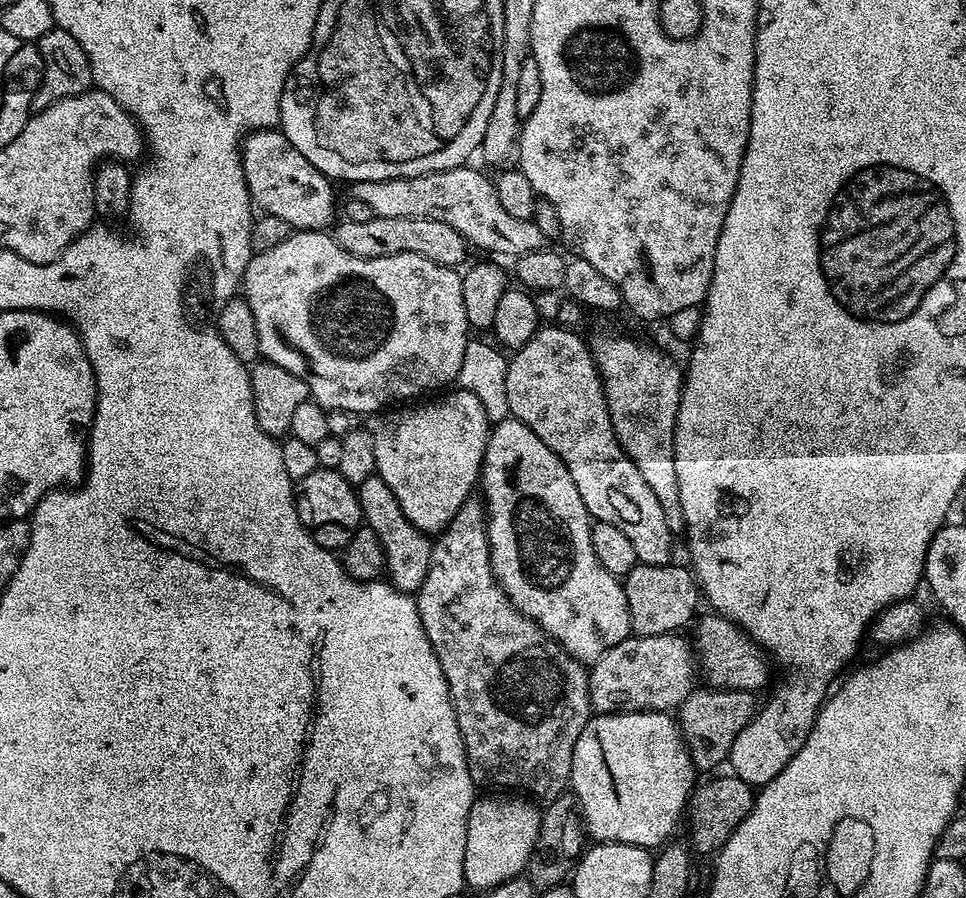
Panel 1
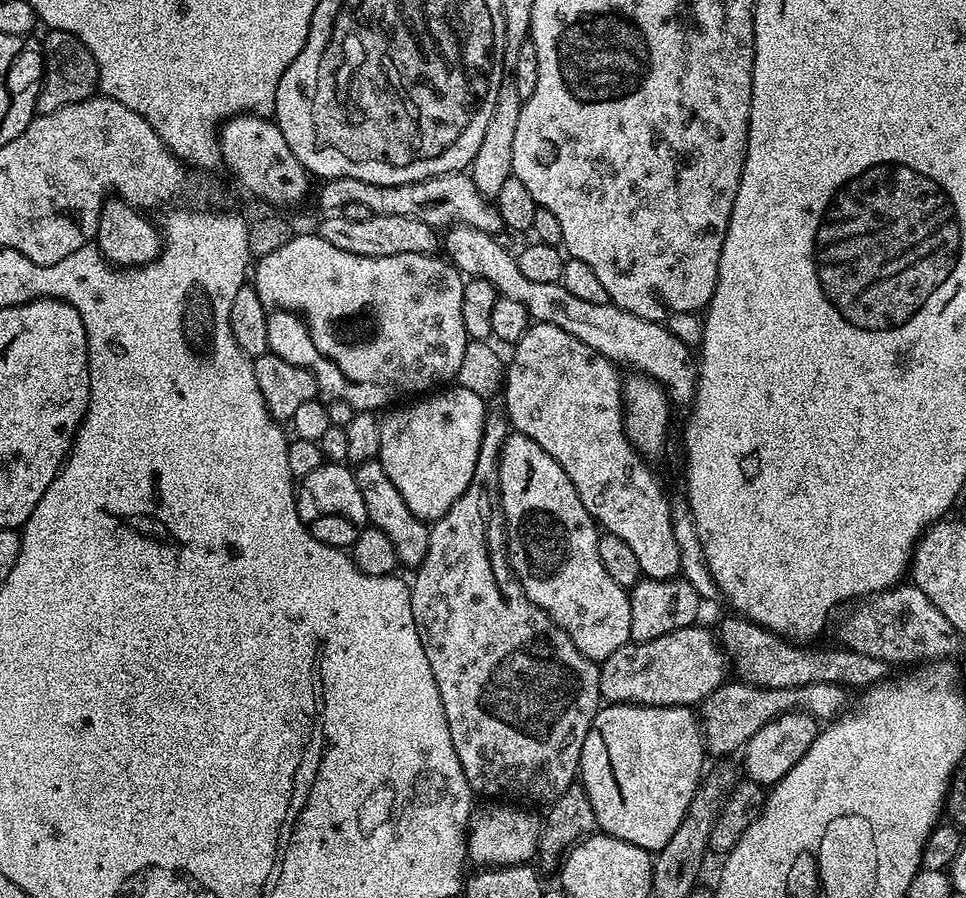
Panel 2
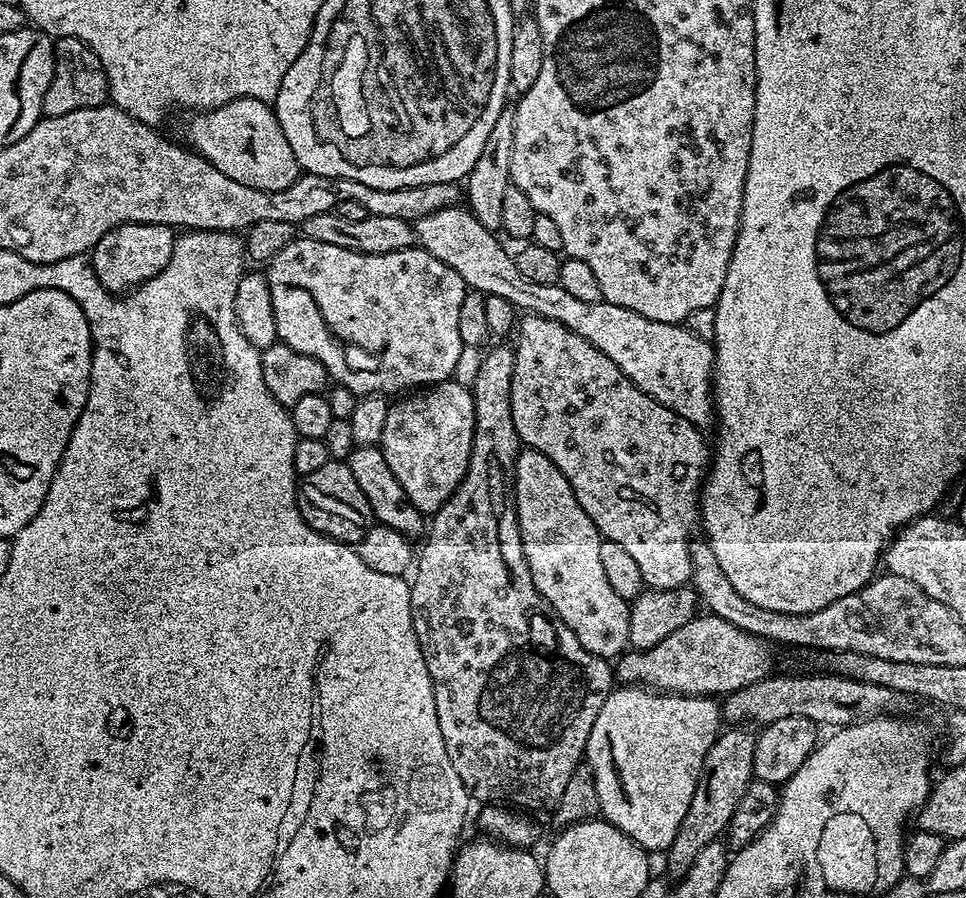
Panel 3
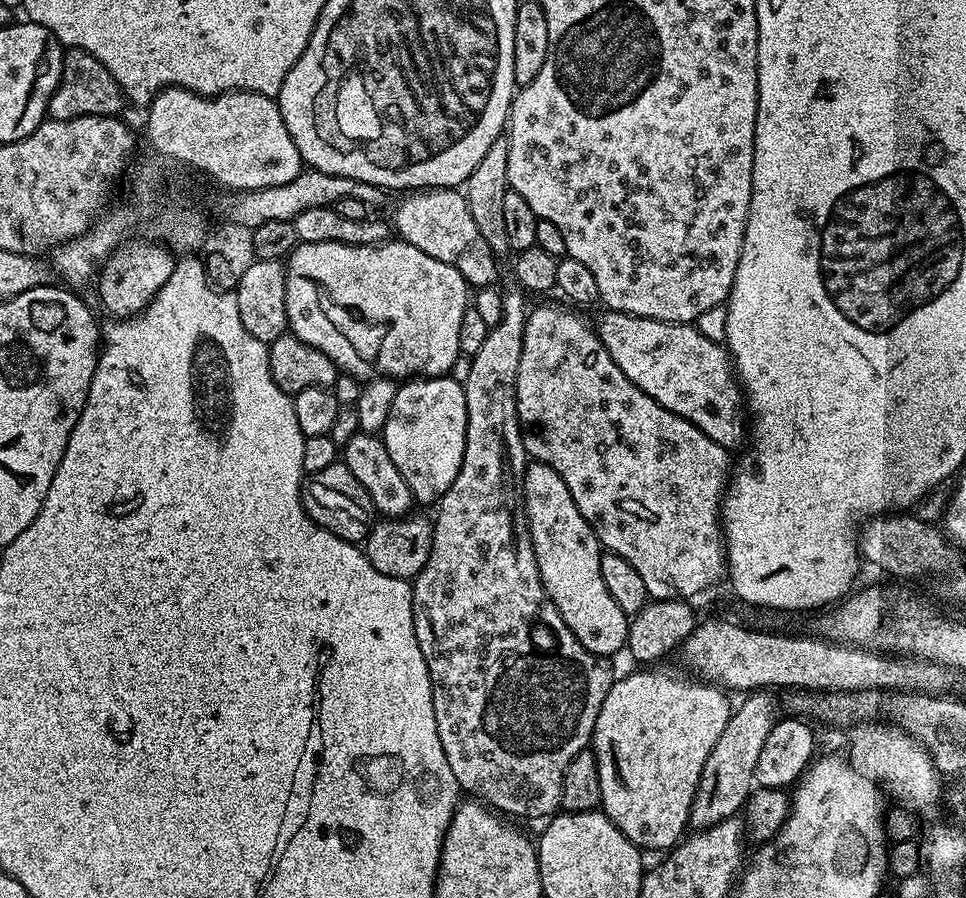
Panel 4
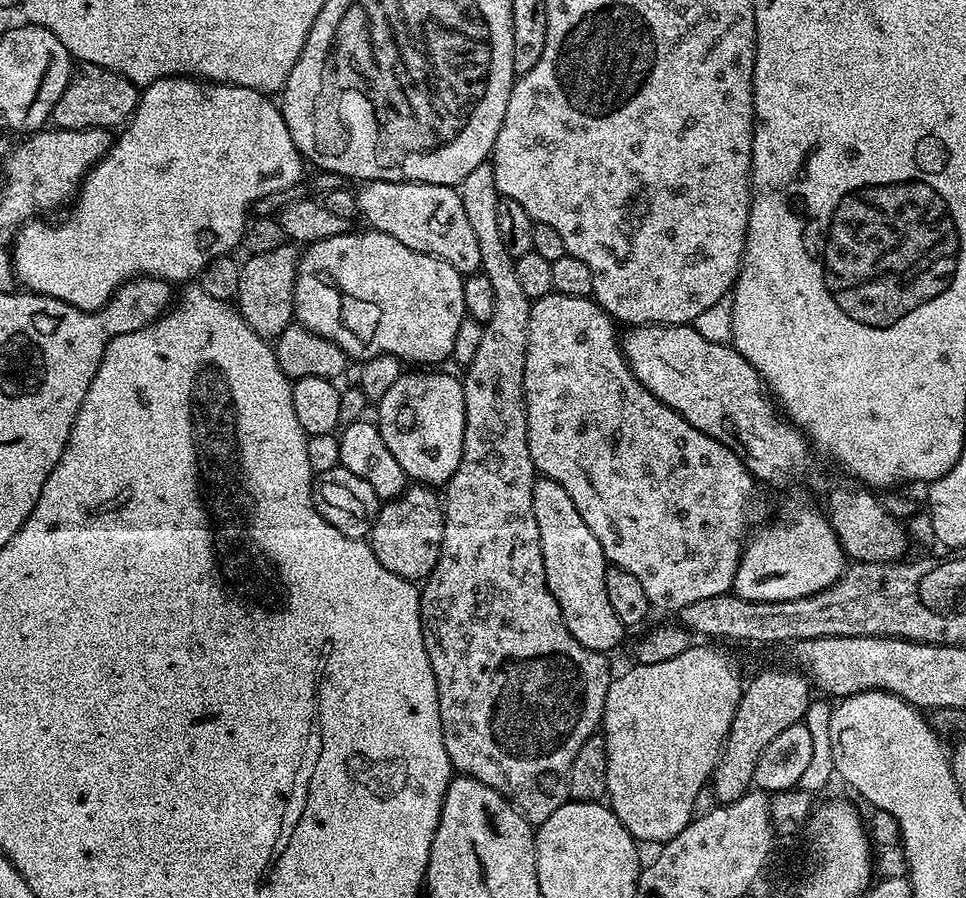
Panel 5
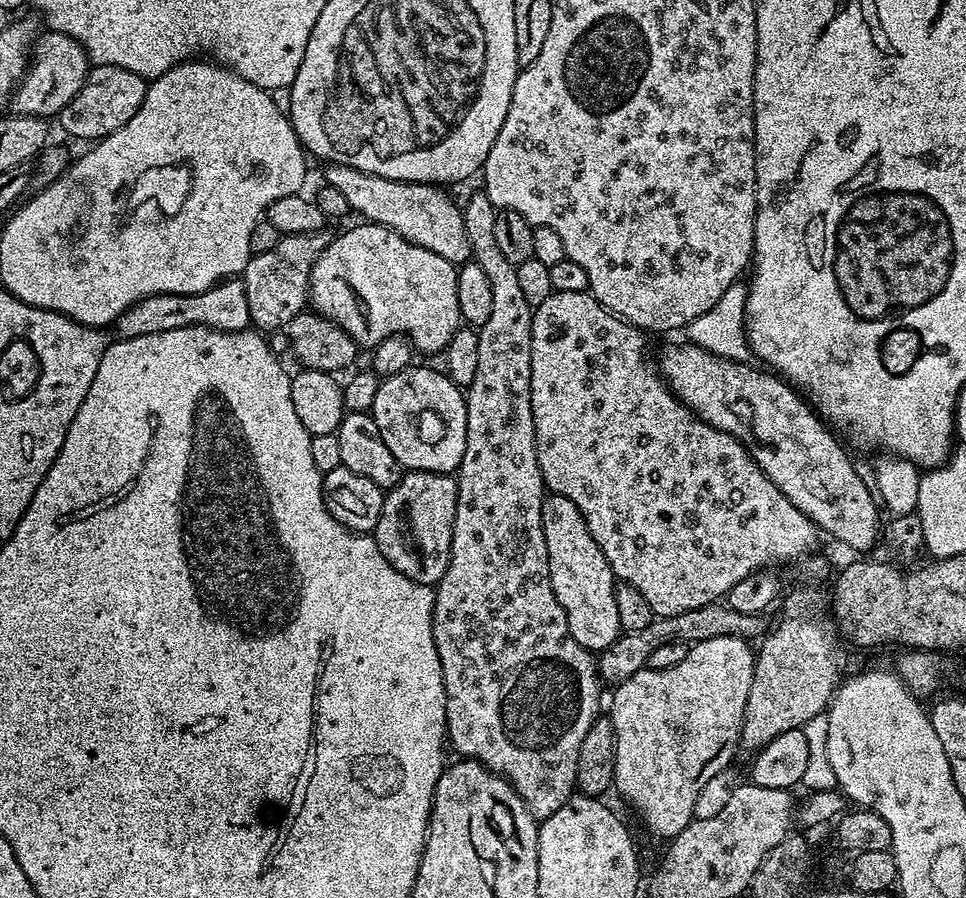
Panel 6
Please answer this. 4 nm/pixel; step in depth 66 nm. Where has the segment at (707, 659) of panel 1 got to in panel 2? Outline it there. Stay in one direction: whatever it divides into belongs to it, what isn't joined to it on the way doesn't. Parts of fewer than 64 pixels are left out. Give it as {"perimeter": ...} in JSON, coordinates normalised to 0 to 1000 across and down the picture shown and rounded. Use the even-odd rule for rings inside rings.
{"perimeter":[[[764,684],[757,685],[745,695],[743,716],[756,736],[757,747],[759,744],[769,761],[786,766],[829,766],[835,762],[869,762],[875,768],[893,768],[904,762],[910,762],[922,752],[923,744],[919,737],[903,733],[890,725],[875,719],[829,719]]]}

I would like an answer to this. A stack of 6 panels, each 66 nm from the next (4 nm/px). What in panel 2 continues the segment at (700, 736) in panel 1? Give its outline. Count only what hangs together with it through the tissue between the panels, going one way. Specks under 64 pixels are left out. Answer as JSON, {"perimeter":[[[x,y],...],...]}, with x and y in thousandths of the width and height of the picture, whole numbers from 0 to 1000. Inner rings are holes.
{"perimeter":[[[751,759],[724,785],[723,801],[727,807],[729,826],[734,839],[741,844],[754,844],[757,837],[765,839],[789,808],[804,802],[815,793],[833,793],[846,803],[857,804],[875,792],[879,772],[869,762],[835,762],[829,766],[786,766],[769,759]]]}

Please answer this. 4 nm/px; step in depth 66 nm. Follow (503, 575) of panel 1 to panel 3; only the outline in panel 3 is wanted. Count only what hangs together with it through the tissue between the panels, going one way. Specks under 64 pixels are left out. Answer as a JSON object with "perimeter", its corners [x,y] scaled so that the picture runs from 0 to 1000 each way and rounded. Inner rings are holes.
{"perimeter":[[[542,499],[532,519],[532,556],[538,598],[553,653],[567,668],[582,693],[611,724],[611,728],[638,733],[651,720],[651,669],[640,666],[623,636],[619,608],[621,591],[611,581],[590,537],[565,510],[565,506]]]}

